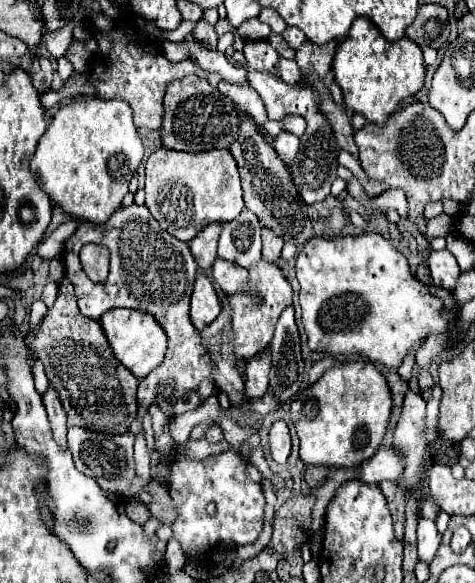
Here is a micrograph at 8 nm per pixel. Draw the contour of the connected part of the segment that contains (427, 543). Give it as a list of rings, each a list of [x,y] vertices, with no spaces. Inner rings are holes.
[[[419,520],[417,546],[419,546],[419,560],[431,564],[433,558],[437,556],[437,548],[441,546],[441,536],[433,520]]]

